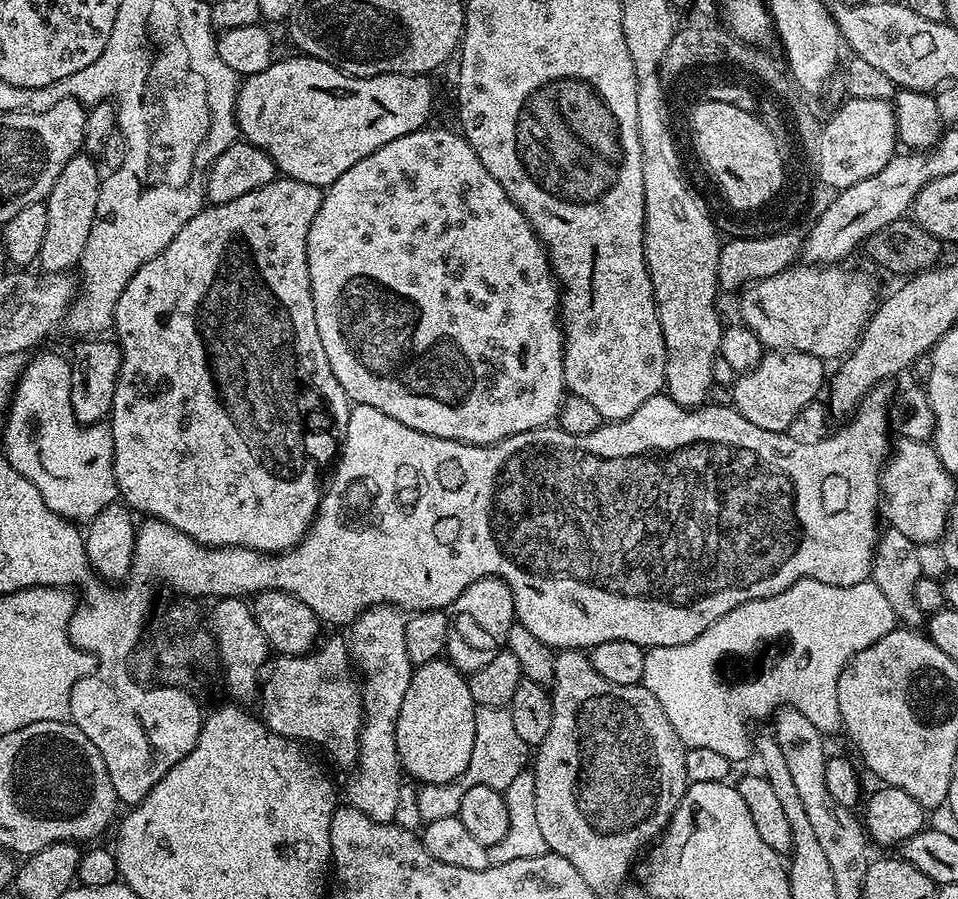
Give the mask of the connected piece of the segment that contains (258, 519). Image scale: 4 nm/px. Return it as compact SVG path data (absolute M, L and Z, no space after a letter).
M284 176L272 180L266 186L259 187L258 190L250 191L249 194L236 198L233 202L206 206L197 216L190 218L190 222L186 222L186 226L182 226L182 230L178 230L178 234L174 234L170 246L166 246L166 250L162 250L162 254L150 258L149 262L144 263L135 272L134 278L128 280L126 290L122 290L122 298L118 298L114 336L120 345L122 366L118 374L118 386L114 390L110 427L114 438L114 478L116 479L119 499L137 513L145 512L143 514L145 517L166 522L170 526L182 530L182 534L194 538L199 544L207 544L210 548L252 548L256 552L275 554L296 547L301 538L308 533L308 527L312 525L312 520L316 517L316 512L320 508L322 488L321 485L318 486L316 483L319 482L320 475L322 475L322 480L326 469L337 459L341 443L346 434L350 401L347 394L342 390L342 386L338 386L338 378L334 378L334 370L330 370L330 361L326 358L326 350L322 350L322 338L318 338L318 318L314 314L314 298L312 297L308 255L306 254L310 223L313 222L314 216L318 212L322 196L323 191L320 188Z

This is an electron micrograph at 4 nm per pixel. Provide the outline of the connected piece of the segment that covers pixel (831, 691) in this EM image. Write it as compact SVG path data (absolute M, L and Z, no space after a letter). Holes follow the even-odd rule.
M870 578L854 586L830 586L817 580L799 580L786 590L761 600L747 600L742 606L734 606L730 614L722 614L718 622L706 626L694 642L682 642L680 646L658 646L644 653L646 670L642 681L646 690L658 698L658 706L666 710L670 726L678 738L688 748L702 746L705 750L715 750L733 762L744 760L754 748L754 740L748 737L748 720L764 720L775 713L777 708L791 706L802 710L814 726L825 734L840 732L840 711L838 710L838 678L842 670L859 652L866 650L878 638L896 631L898 621L886 594ZM785 636L789 648L776 660L773 668L768 668L757 680L740 680L737 684L727 684L720 677L720 663L727 656L748 656L759 650L771 640L780 640Z

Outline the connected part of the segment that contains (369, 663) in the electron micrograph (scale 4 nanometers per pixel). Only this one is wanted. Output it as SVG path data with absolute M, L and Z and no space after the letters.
M375 604L352 621L350 631L348 650L362 681L364 725L360 727L360 748L348 780L347 803L386 824L397 819L396 811L400 808L402 769L396 749L396 723L414 671L410 654L406 654L406 616L391 604Z

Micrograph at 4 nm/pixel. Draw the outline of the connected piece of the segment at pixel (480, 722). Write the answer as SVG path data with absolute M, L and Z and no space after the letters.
M477 707L474 750L470 754L470 766L450 784L420 784L416 792L416 812L424 822L459 816L460 796L466 794L470 786L490 786L505 790L529 764L530 745L522 742L508 709Z

